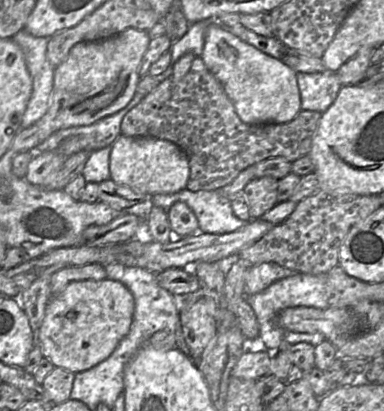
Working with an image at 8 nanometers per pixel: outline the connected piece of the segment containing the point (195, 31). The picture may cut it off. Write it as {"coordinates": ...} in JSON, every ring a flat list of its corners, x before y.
{"coordinates":[[201,20,190,24,188,31,186,34,177,41,172,43,170,54,171,60,168,69,163,72,161,75,155,76,155,88,166,78,170,77,172,73,172,66,176,63,176,61,186,53,192,53,195,57,200,57,203,45,204,45,204,37,205,31,207,27,211,24,218,24,214,20]]}

